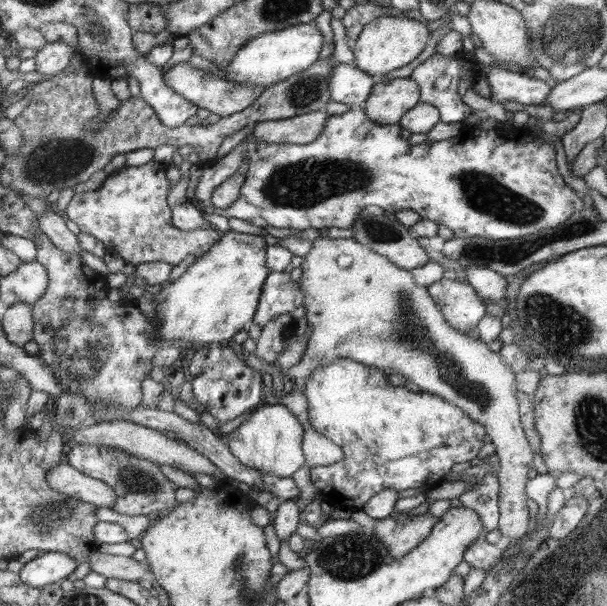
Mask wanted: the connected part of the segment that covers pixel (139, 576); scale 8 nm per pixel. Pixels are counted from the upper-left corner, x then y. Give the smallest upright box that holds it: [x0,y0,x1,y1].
[87,549,152,582]

